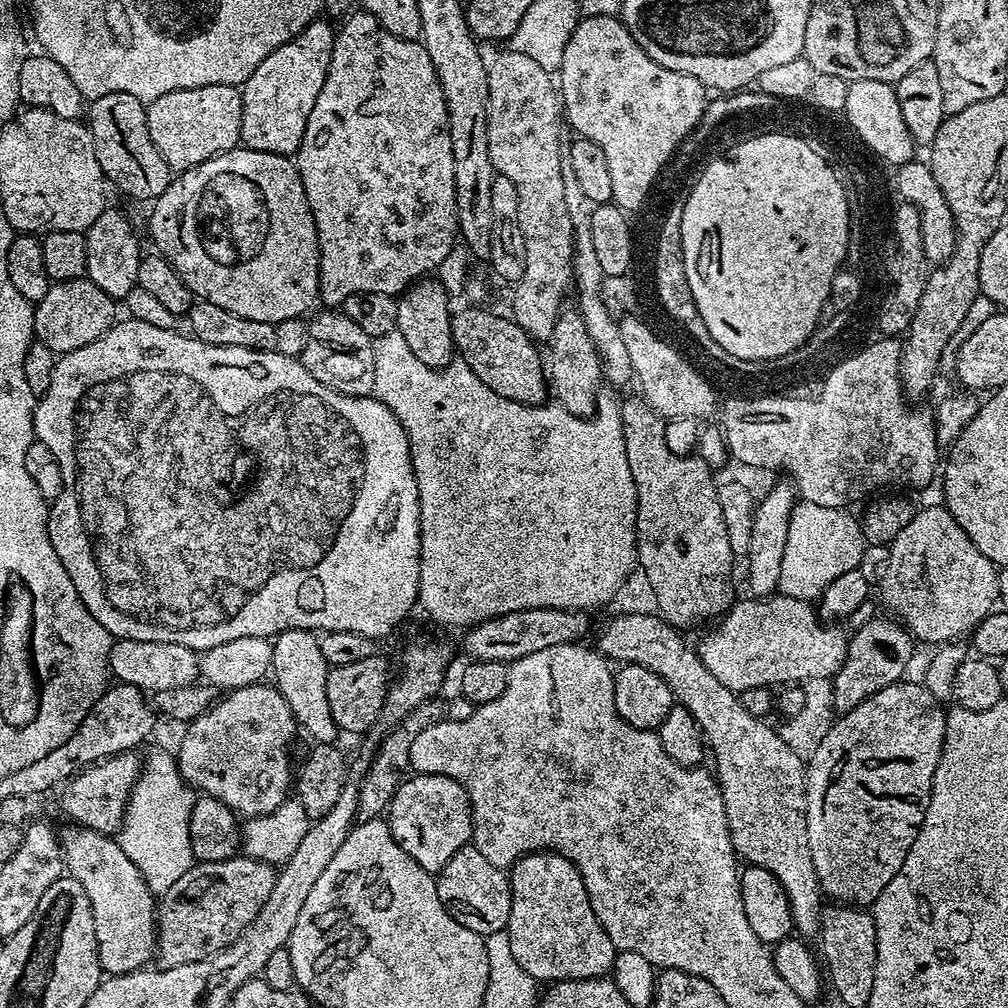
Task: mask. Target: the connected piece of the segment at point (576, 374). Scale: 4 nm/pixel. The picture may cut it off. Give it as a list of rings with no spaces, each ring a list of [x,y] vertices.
[[[566,308],[561,311],[552,331],[550,347],[548,374],[550,388],[557,403],[575,417],[593,417],[602,390],[600,384],[602,385],[604,380],[602,364],[593,339],[590,338],[586,324],[577,309]]]

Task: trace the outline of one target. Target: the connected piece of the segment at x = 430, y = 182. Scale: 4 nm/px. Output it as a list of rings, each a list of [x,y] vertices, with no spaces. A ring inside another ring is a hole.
[[[356,10],[339,25],[334,42],[334,54],[330,58],[330,66],[326,74],[326,82],[322,82],[322,94],[318,94],[318,102],[314,102],[314,110],[310,110],[310,122],[306,122],[306,134],[302,138],[300,148],[296,151],[294,163],[302,178],[302,186],[306,190],[306,202],[312,211],[316,223],[316,233],[320,243],[320,295],[325,305],[340,306],[343,300],[351,296],[363,297],[367,293],[377,292],[390,298],[399,297],[417,280],[435,273],[446,254],[458,242],[458,225],[456,223],[456,191],[454,190],[454,150],[450,146],[450,122],[448,107],[442,86],[438,82],[438,74],[434,70],[434,62],[430,62],[430,54],[423,43],[414,40],[403,40],[390,30],[386,30],[369,12]]]

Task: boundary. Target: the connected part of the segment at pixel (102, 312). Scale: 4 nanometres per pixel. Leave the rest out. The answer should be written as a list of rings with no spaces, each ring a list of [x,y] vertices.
[[[87,278],[66,280],[53,283],[49,287],[46,298],[42,298],[34,306],[34,326],[32,331],[35,339],[40,340],[57,354],[77,352],[102,338],[117,323],[117,301],[111,300],[106,290],[98,290],[94,282]]]

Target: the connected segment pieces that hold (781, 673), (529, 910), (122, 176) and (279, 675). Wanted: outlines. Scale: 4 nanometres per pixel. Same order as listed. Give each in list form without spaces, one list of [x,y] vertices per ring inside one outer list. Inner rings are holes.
[[[773,594],[771,596],[765,596],[763,598],[747,598],[748,600],[740,600],[737,599],[735,603],[733,603],[732,607],[728,609],[727,612],[724,613],[722,619],[715,625],[716,628],[713,630],[713,632],[708,632],[705,634],[704,637],[701,638],[700,644],[698,643],[698,648],[701,653],[703,653],[703,662],[706,665],[706,667],[710,670],[710,674],[714,674],[714,678],[718,678],[718,682],[722,682],[725,684],[725,686],[728,687],[728,689],[732,692],[735,692],[737,694],[744,692],[746,690],[750,690],[751,687],[764,687],[764,688],[769,688],[771,689],[774,684],[782,684],[781,686],[796,686],[799,685],[801,682],[806,681],[808,679],[829,679],[833,676],[835,676],[836,671],[839,670],[839,668],[842,666],[842,662],[846,658],[846,650],[848,649],[848,636],[846,635],[846,632],[843,632],[842,629],[840,628],[832,628],[836,626],[829,626],[823,619],[820,618],[818,615],[817,609],[813,607],[809,601],[806,600],[799,600],[798,598],[794,598],[793,596],[786,596],[783,594]]]
[[[532,852],[512,865],[510,879],[512,881],[512,901],[506,931],[510,938],[510,950],[514,953],[514,959],[518,961],[518,966],[522,966],[522,970],[526,970],[526,974],[530,974],[538,982],[545,982],[544,980],[555,982],[557,980],[598,980],[611,973],[612,963],[616,961],[618,949],[614,946],[614,942],[610,942],[610,934],[606,934],[602,922],[598,922],[598,914],[594,914],[594,906],[590,906],[588,891],[582,882],[582,874],[578,874],[576,867],[566,857],[560,856],[556,852]]]
[[[106,94],[87,105],[86,125],[92,132],[94,152],[107,183],[132,200],[155,202],[173,180],[174,173],[166,158],[158,154],[158,146],[150,142],[147,113],[145,101],[134,98],[134,94]]]
[[[291,628],[272,640],[270,676],[274,686],[282,694],[282,698],[286,698],[297,725],[303,731],[305,728],[313,736],[313,741],[322,744],[333,743],[337,739],[335,736],[338,736],[334,714],[330,714],[330,702],[326,694],[329,667],[326,658],[322,658],[322,646],[315,632],[306,628]]]

